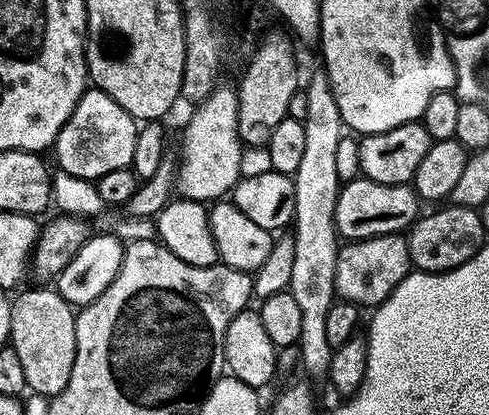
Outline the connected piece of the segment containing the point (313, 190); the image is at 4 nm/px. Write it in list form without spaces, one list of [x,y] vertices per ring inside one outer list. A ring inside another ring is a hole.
[[[325,72],[311,78],[307,90],[305,116],[305,151],[295,179],[295,261],[288,291],[300,305],[302,314],[302,336],[299,345],[299,362],[314,385],[330,379],[334,347],[328,344],[327,314],[335,305],[335,280],[339,236],[335,228],[336,202],[341,183],[337,172],[337,150],[345,136],[343,117],[337,108],[331,82]]]

